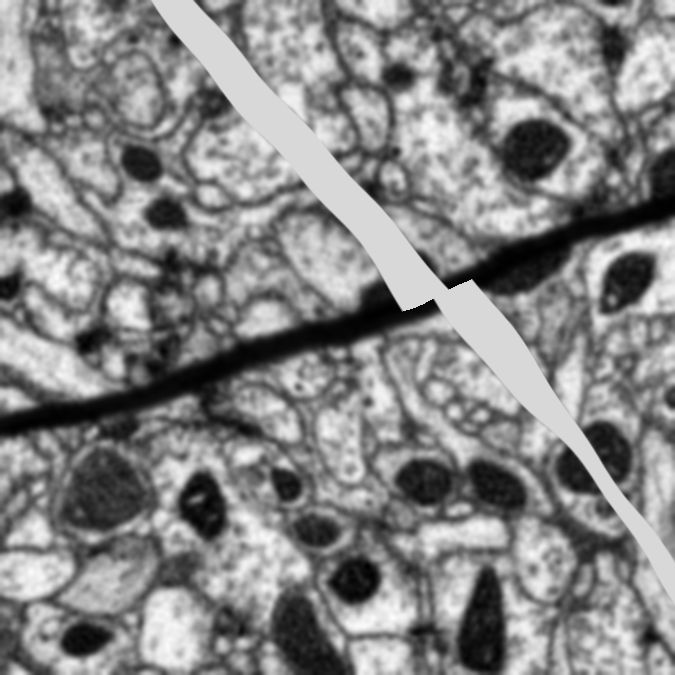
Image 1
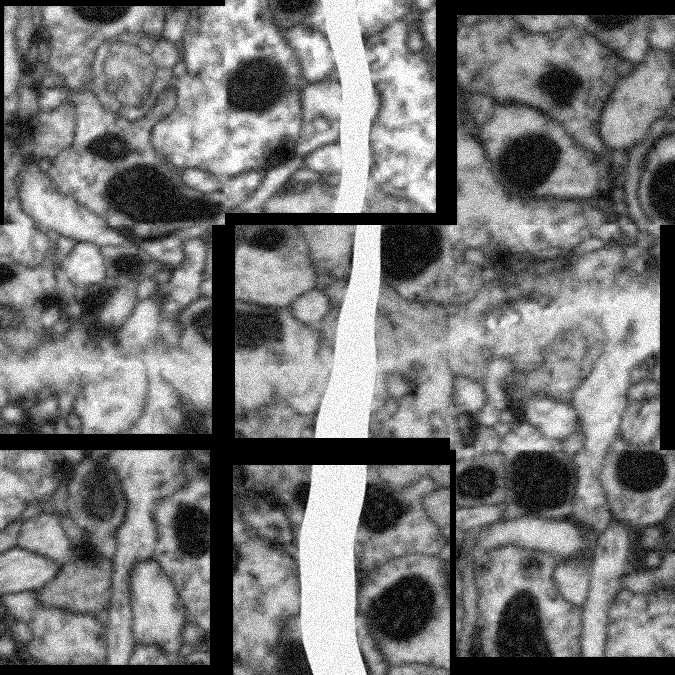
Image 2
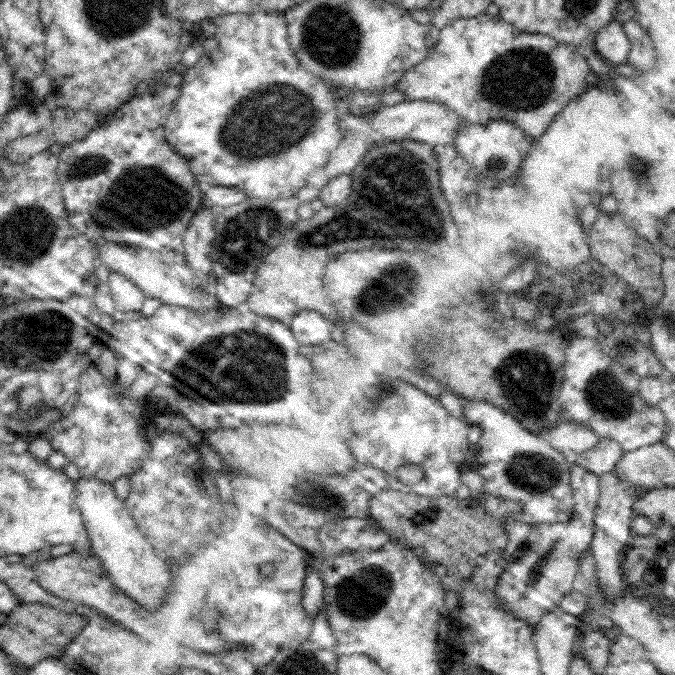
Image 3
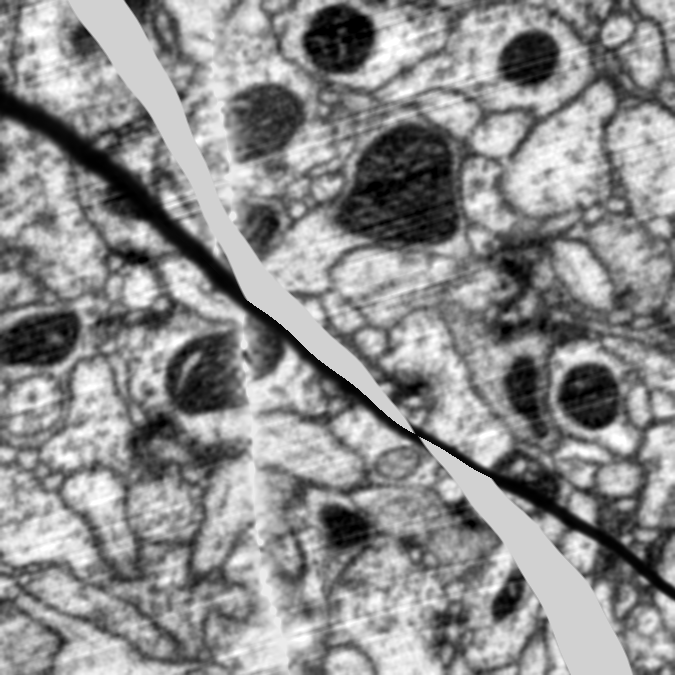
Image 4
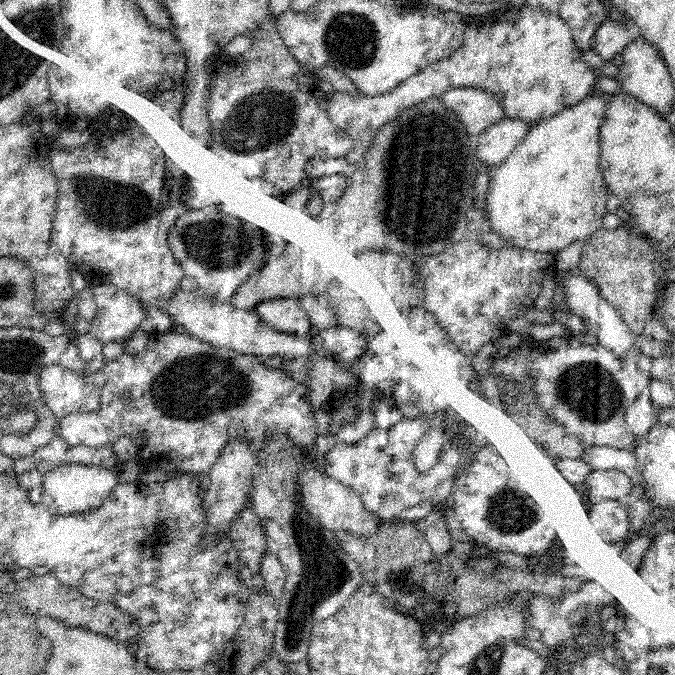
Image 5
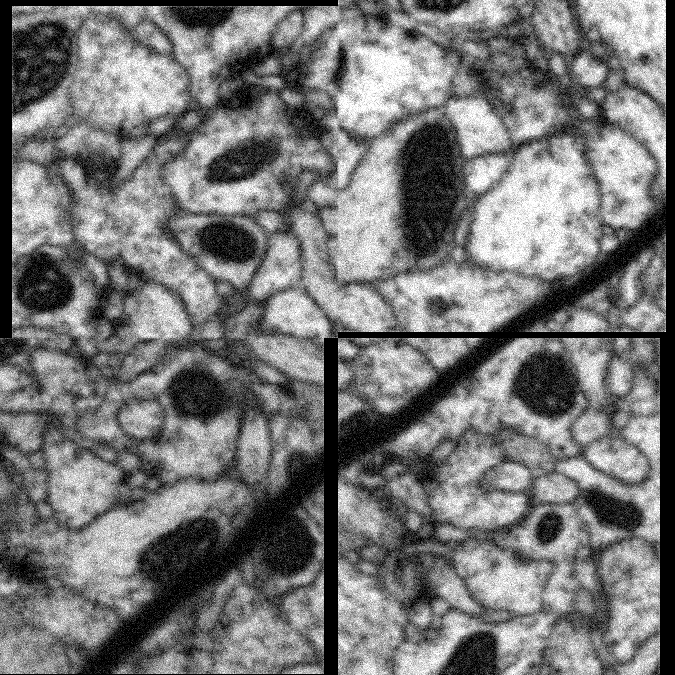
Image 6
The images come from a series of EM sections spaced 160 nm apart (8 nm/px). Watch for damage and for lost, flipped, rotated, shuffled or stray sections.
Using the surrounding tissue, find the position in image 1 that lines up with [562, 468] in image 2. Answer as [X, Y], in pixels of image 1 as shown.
[510, 478]

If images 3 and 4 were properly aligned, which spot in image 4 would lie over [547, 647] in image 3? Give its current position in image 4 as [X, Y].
[529, 645]

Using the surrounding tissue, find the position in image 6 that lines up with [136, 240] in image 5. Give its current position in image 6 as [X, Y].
[165, 240]

